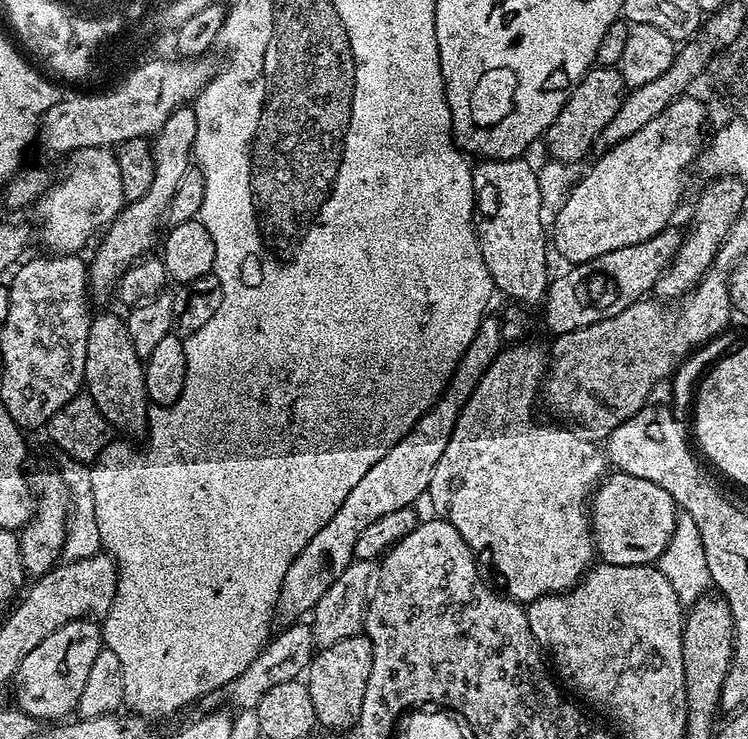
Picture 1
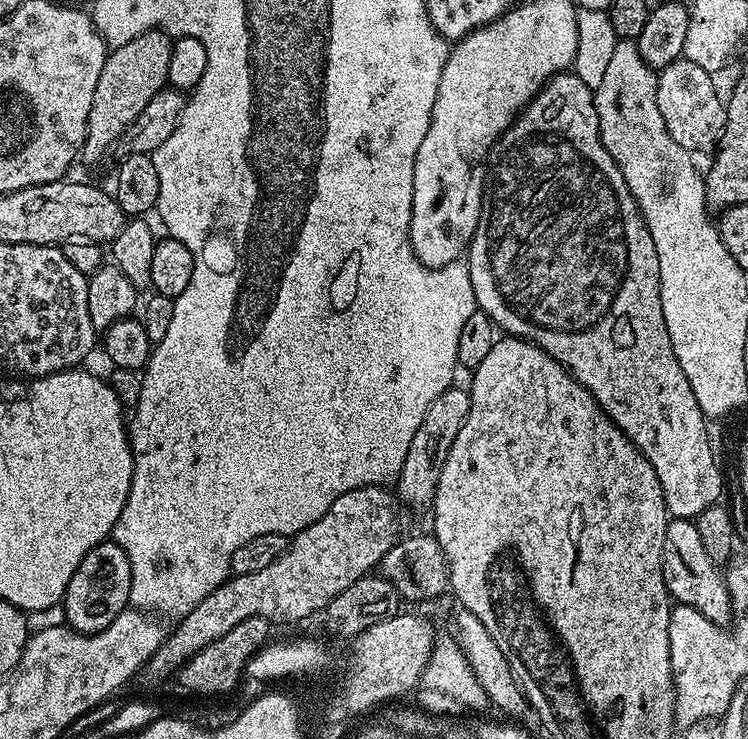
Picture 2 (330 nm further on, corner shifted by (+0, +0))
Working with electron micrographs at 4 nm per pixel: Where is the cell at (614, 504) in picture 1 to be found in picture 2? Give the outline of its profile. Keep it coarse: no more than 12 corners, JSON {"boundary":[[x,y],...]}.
{"boundary":[[669,519],[662,578],[677,605],[724,626],[732,599],[692,520]]}

